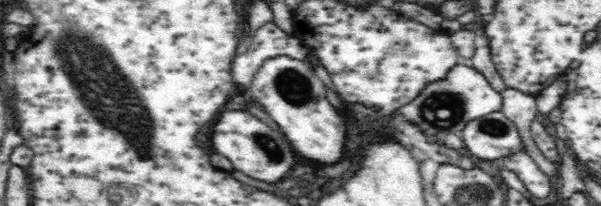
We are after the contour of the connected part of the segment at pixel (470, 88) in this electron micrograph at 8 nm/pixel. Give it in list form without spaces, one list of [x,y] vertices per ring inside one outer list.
[[[456,64],[444,80],[428,84],[416,100],[399,108],[397,116],[420,126],[419,129],[426,136],[448,136],[450,134],[450,137],[460,138],[462,129],[469,120],[500,111],[502,105],[503,96],[488,84],[483,74],[473,67]]]

